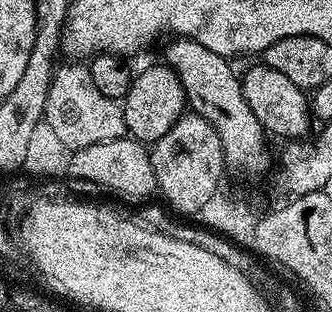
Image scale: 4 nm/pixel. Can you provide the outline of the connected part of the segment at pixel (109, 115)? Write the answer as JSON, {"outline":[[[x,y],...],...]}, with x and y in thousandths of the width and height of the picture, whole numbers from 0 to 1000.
{"outline":[[[208,196],[208,205],[181,205],[166,240],[154,253],[148,279],[148,308],[139,311],[133,391],[154,407],[166,436],[199,481],[238,481],[265,474],[268,465],[298,462],[304,452],[334,452],[373,442],[383,423],[383,404],[373,388],[373,362],[367,340],[328,311],[316,311],[310,298],[295,295],[292,272],[280,263],[277,234],[259,205],[238,205],[238,196]]]}

